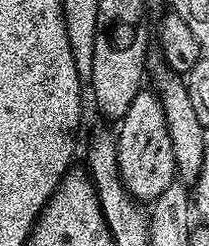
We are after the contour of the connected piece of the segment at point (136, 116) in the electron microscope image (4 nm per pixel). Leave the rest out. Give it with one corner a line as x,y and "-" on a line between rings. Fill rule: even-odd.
141,91
129,103
129,111
118,122
117,167
121,183
127,193
140,203
155,202
159,195
171,183
176,181
173,143
169,143
169,127
165,123
165,111
159,102
159,95
154,91

